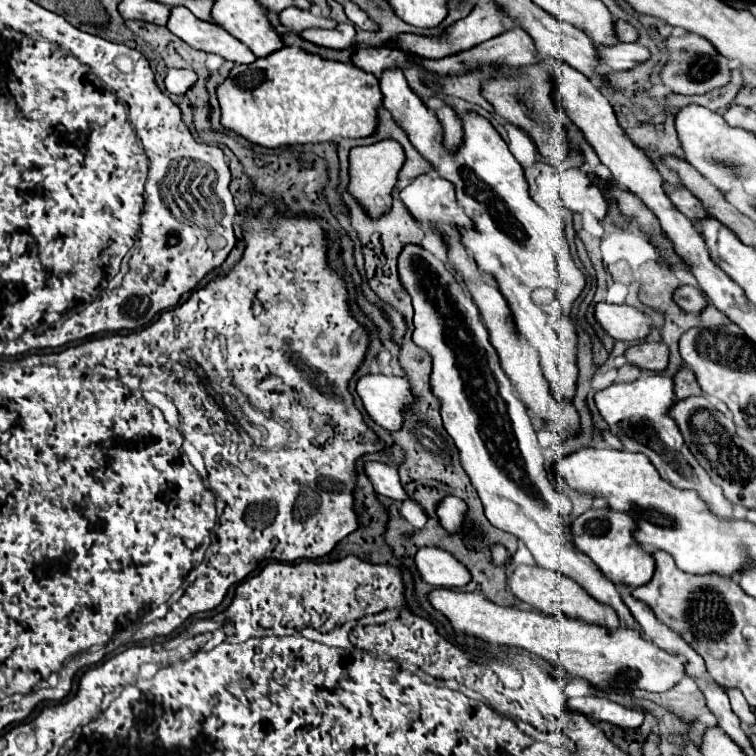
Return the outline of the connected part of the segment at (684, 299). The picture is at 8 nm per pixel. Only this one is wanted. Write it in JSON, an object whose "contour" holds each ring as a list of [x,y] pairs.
{"contour":[[[678,286],[674,290],[674,302],[684,310],[698,314],[706,306],[706,298],[698,286]]]}

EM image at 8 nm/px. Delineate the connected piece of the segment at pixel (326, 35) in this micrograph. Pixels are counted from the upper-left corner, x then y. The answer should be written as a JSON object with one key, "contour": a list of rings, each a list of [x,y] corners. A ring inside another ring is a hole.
{"contour":[[[348,22],[348,24],[338,24],[334,30],[322,30],[322,28],[304,30],[300,36],[306,38],[306,40],[310,40],[312,44],[318,44],[318,46],[324,46],[324,48],[344,50],[344,48],[348,48],[354,42],[356,30]]]}

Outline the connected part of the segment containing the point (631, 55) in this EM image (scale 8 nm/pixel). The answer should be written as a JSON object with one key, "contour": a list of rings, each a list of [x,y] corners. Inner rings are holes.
{"contour":[[[614,44],[614,46],[598,46],[598,60],[606,64],[610,70],[628,70],[634,64],[650,58],[650,52],[640,44]]]}

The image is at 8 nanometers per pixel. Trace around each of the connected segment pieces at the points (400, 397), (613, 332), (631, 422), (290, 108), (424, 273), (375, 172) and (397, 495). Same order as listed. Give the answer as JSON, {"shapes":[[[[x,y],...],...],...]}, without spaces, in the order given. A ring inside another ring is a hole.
{"shapes":[[[[366,374],[358,378],[356,392],[364,404],[364,410],[378,426],[390,432],[402,426],[402,408],[412,402],[406,378]]],[[[600,302],[596,304],[594,316],[600,328],[606,334],[610,334],[614,340],[642,342],[650,332],[650,324],[646,322],[644,314],[626,304],[612,306],[612,304]]],[[[660,374],[638,378],[636,382],[628,384],[612,384],[610,388],[594,396],[600,416],[606,420],[610,432],[622,442],[626,450],[646,454],[664,480],[668,480],[676,488],[696,490],[698,496],[702,496],[702,500],[710,504],[710,512],[722,516],[722,520],[732,520],[734,518],[732,502],[724,498],[722,490],[710,480],[706,470],[696,462],[692,452],[686,448],[676,422],[668,416],[668,408],[672,406],[674,400],[676,398],[674,398],[672,378]]],[[[284,46],[270,56],[256,58],[254,64],[236,64],[228,78],[216,86],[216,98],[220,102],[220,124],[246,138],[252,144],[278,148],[294,144],[318,144],[340,142],[342,138],[370,136],[376,128],[376,108],[382,100],[378,78],[370,72],[356,68],[354,64],[342,64],[326,60],[318,54],[310,54],[302,48]]],[[[406,244],[406,248],[402,248],[398,274],[414,306],[412,340],[432,356],[430,386],[440,400],[444,428],[458,448],[460,464],[484,504],[486,518],[496,528],[522,538],[542,568],[572,578],[594,600],[614,608],[626,626],[638,628],[634,616],[630,616],[630,610],[622,604],[616,586],[598,572],[588,556],[570,544],[572,504],[546,476],[544,456],[526,406],[500,366],[498,352],[490,344],[488,330],[482,324],[474,300],[462,288],[454,272],[422,246]]],[[[380,140],[368,146],[356,146],[348,156],[348,192],[364,208],[370,220],[382,218],[392,204],[392,192],[398,184],[398,172],[406,162],[406,152],[396,140]]],[[[368,460],[368,462],[364,462],[364,472],[370,478],[370,482],[378,494],[384,494],[384,496],[394,498],[394,500],[408,498],[402,484],[400,484],[400,478],[398,478],[398,472],[394,466]]]]}

